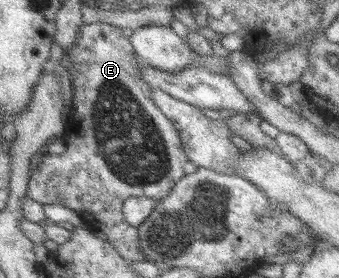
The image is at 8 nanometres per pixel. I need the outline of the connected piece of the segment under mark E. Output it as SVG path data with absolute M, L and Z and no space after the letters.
M105 22L82 23L78 28L74 44L63 56L70 61L72 69L72 106L70 120L76 128L63 128L60 137L64 140L64 151L57 155L42 152L33 162L29 172L26 197L38 204L63 204L76 212L81 220L88 214L98 222L98 230L106 236L106 242L125 260L142 261L139 253L137 228L128 224L122 216L121 204L130 196L144 196L160 200L168 195L172 186L188 168L177 130L150 100L150 91L140 79L140 68L132 46L121 34L121 29Z

